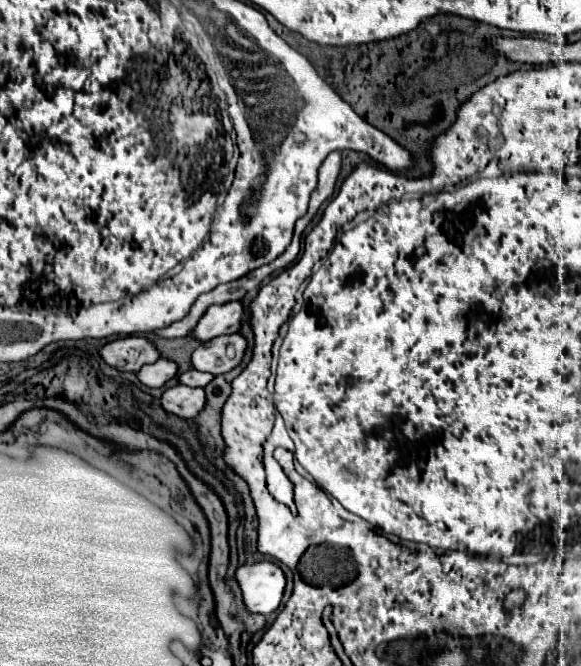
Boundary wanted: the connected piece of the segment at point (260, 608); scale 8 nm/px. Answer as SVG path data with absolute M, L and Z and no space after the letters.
M259 561L253 565L241 565L235 577L241 585L243 601L251 613L269 615L281 605L287 579L275 563Z

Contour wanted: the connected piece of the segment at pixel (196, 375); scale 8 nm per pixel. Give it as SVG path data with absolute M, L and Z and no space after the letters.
M191 369L187 373L181 373L179 375L179 381L189 385L189 387L205 387L207 383L211 383L215 379L215 375L209 375L209 373L199 373L197 369Z

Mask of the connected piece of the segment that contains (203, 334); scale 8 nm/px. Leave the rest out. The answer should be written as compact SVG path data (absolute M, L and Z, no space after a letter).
M231 301L223 305L211 305L197 327L193 329L193 335L201 341L209 341L219 335L229 335L229 333L239 333L241 323L243 323L243 303L241 301Z

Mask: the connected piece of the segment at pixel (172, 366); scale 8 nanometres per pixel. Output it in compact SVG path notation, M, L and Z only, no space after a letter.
M163 357L161 361L145 365L137 375L139 375L139 381L147 387L163 387L169 379L177 375L177 369L179 367L175 361L169 361Z

